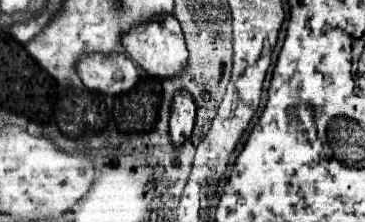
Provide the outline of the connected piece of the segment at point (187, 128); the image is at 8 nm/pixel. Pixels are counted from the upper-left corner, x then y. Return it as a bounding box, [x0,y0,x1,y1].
[170,96,196,146]

